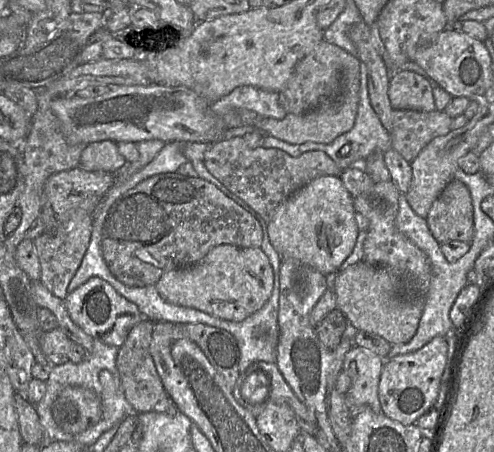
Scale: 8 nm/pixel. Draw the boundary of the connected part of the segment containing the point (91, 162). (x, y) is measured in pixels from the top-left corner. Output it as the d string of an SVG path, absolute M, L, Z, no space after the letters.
M104 140L91 143L82 150L80 165L87 170L117 173L126 167L127 161L115 142Z

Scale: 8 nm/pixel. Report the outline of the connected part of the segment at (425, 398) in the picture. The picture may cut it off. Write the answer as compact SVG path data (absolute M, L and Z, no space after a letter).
M436 336L417 351L397 355L382 367L378 396L383 414L403 425L416 423L436 402L447 364L448 342Z

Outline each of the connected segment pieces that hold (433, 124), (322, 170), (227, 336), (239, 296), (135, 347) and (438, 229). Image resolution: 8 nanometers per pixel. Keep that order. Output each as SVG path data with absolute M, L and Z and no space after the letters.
M393 110L391 146L411 163L434 138L450 131L452 121L445 111Z
M236 136L211 143L200 142L200 145L207 146L204 163L210 174L238 198L241 205L267 225L278 207L311 180L321 176L341 176L342 170L322 150L311 150L293 157L275 148L250 148L244 137Z
M203 323L183 324L175 328L199 346L233 390L240 375L240 350L235 337L225 329Z
M224 244L212 248L193 266L165 273L155 286L160 296L171 304L239 322L261 309L268 301L273 290L273 272L261 247L240 248Z
M142 319L141 322L129 331L124 344L119 348L116 366L120 375L125 398L135 412L139 414L160 412L174 416L179 410L164 389L153 357L150 353L150 343L152 340L154 324L155 322Z
M457 179L451 180L432 204L426 221L440 245L450 241L471 244L474 236L473 208L465 184Z

